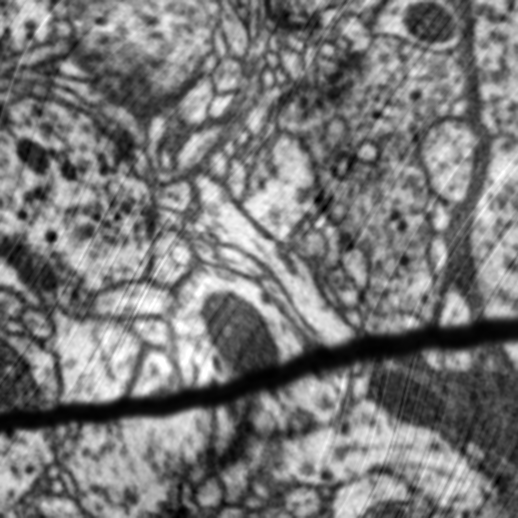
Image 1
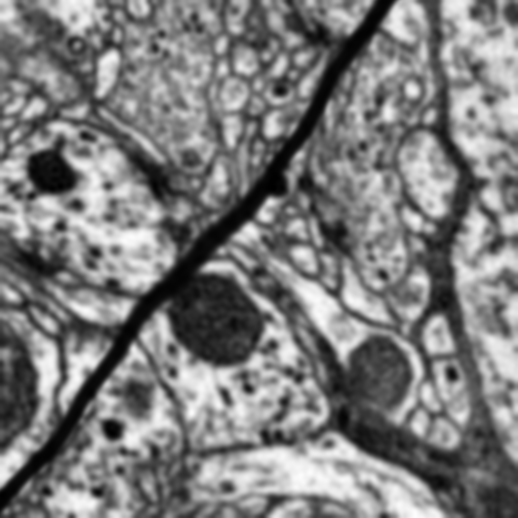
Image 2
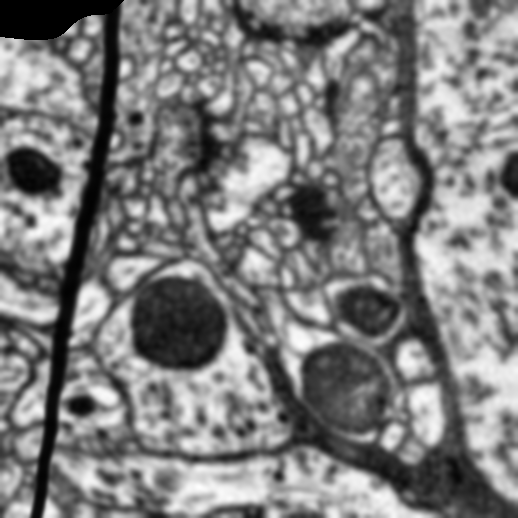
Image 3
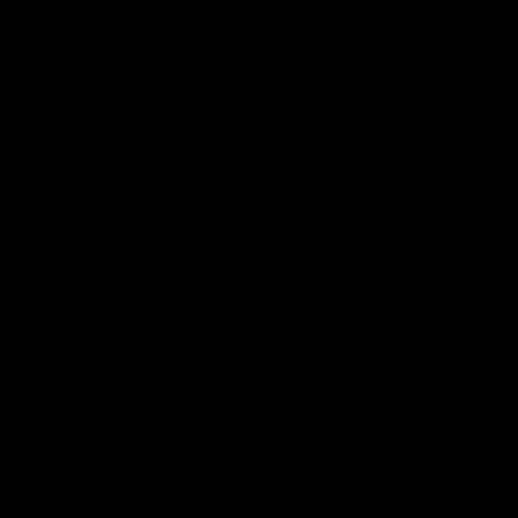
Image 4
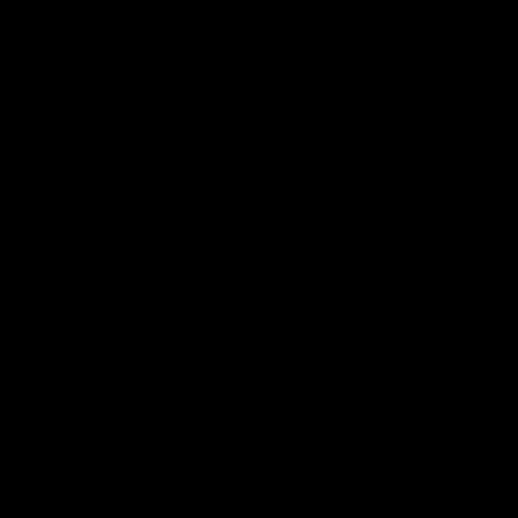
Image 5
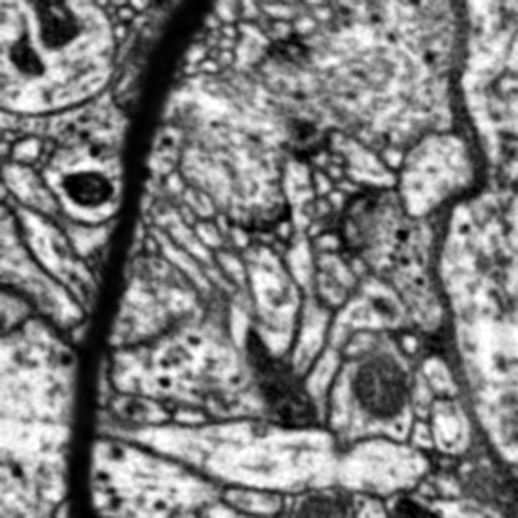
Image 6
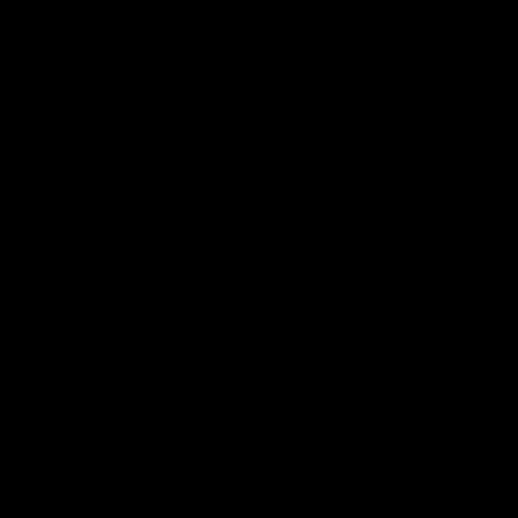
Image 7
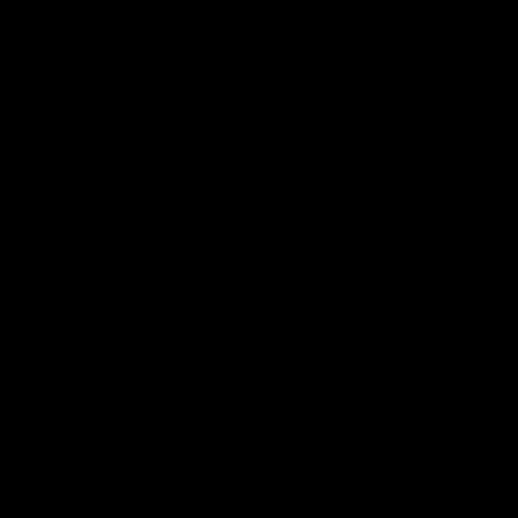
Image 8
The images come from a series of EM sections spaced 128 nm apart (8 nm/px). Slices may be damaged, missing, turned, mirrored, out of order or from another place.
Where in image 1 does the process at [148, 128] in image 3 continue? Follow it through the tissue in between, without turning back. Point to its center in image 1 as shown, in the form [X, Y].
[146, 43]

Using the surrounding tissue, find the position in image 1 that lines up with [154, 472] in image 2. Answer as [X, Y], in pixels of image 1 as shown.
[182, 452]

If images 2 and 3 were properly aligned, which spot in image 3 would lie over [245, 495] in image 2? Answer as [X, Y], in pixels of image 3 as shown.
[219, 509]

